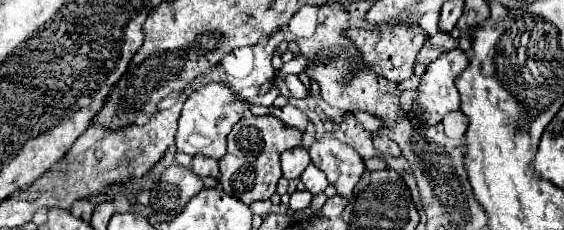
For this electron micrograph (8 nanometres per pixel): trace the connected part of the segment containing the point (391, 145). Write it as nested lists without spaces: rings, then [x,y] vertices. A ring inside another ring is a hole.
[[[374,136],[374,148],[380,150],[384,156],[400,156],[400,148],[394,140],[384,136]]]

